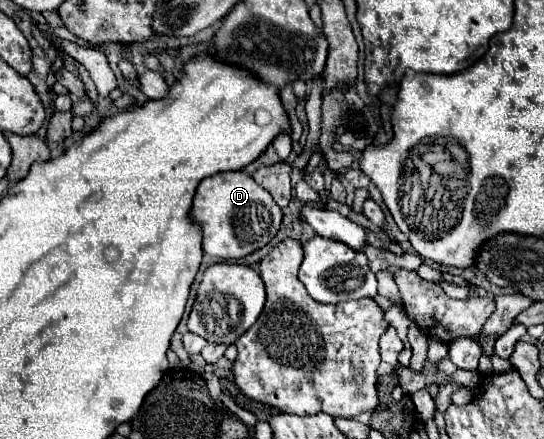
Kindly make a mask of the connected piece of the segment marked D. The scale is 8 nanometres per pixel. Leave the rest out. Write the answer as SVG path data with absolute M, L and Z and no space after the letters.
M226 171L226 173L210 175L200 181L194 201L192 201L190 219L202 229L202 251L204 253L212 257L220 257L220 259L240 259L240 257L254 253L256 249L264 247L268 241L274 239L274 235L280 229L282 209L274 203L272 195L266 189L262 189L250 175L246 175L244 171Z

